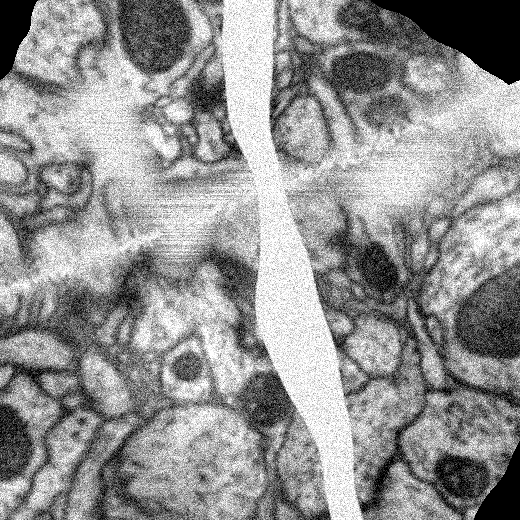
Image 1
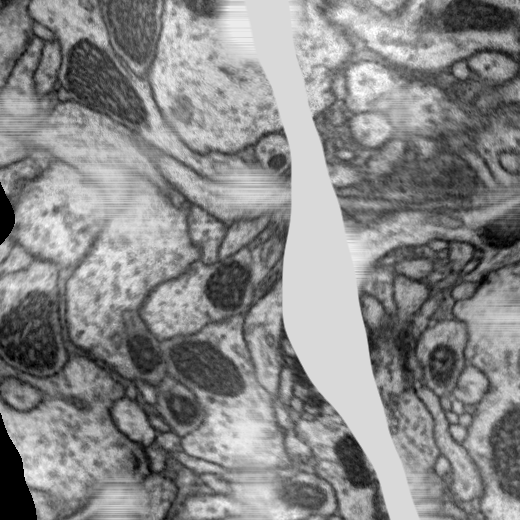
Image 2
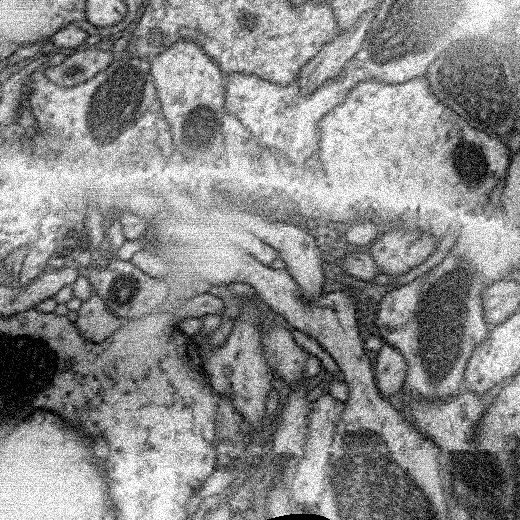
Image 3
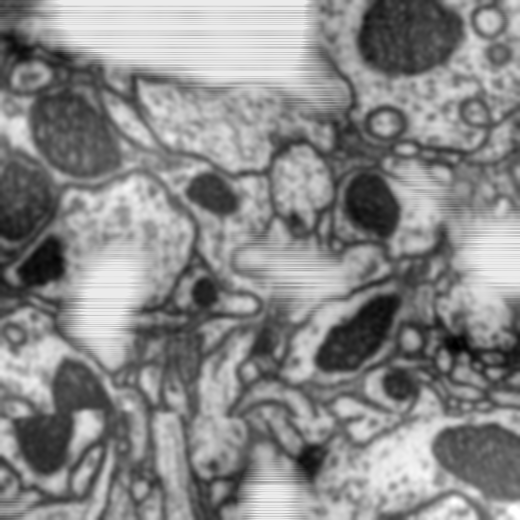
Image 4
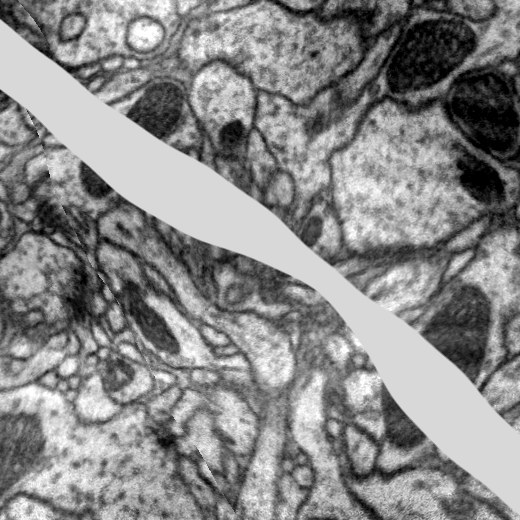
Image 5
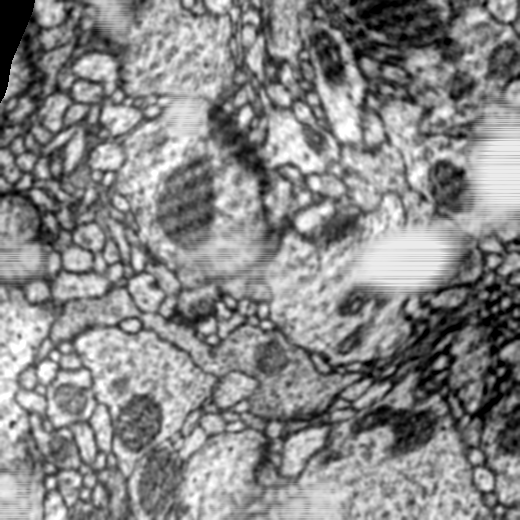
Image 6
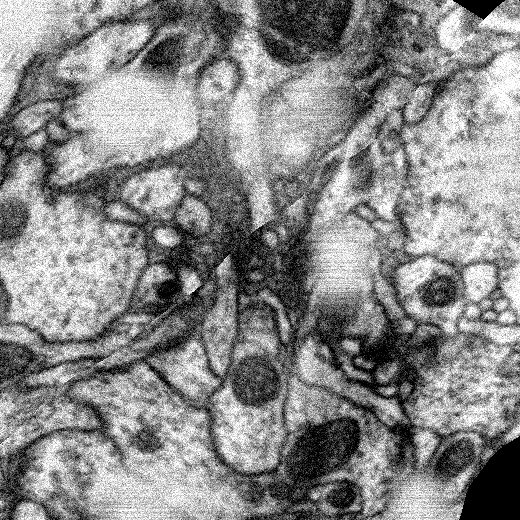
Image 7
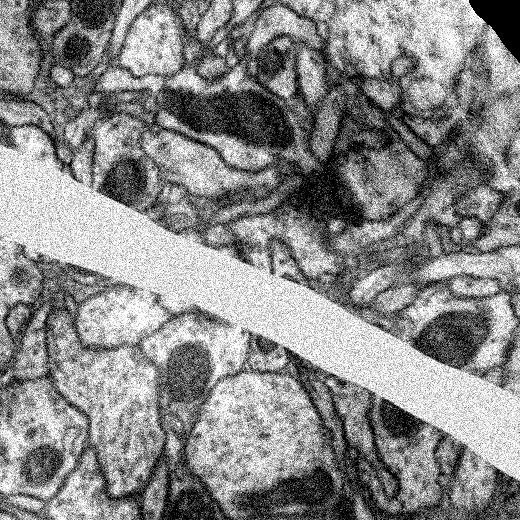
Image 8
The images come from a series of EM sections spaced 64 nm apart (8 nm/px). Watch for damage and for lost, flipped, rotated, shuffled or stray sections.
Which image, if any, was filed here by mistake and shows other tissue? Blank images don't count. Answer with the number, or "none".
6

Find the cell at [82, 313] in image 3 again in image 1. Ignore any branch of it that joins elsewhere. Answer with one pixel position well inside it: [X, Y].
[166, 146]

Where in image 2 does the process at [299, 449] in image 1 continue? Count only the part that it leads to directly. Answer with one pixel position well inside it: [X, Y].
[146, 248]

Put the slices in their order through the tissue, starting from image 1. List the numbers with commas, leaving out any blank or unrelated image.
1, 8, 4, 5, 3, 7, 2

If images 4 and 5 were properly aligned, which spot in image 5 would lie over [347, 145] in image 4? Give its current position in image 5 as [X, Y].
[180, 55]

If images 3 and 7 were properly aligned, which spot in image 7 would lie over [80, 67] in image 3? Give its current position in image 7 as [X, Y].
[330, 500]

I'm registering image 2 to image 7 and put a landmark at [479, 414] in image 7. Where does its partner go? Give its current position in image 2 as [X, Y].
[349, 483]

